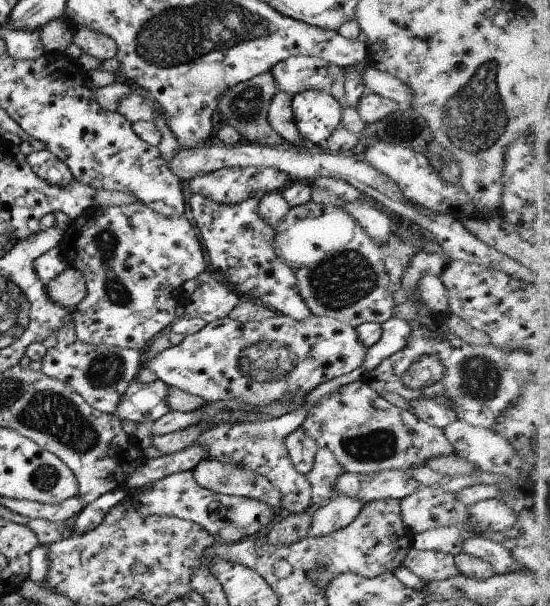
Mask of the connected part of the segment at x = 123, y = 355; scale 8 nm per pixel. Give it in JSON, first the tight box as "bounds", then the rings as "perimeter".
{"bounds":[39,321,142,415],"perimeter":[[[72,321],[64,324],[54,335],[56,345],[46,349],[39,370],[44,375],[69,385],[96,411],[116,415],[120,398],[142,367],[142,352],[132,348],[108,347],[102,344],[97,346],[78,341]]]}

